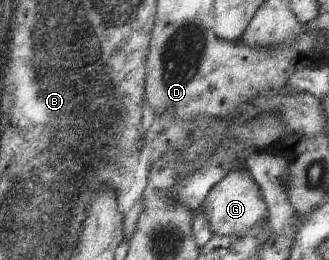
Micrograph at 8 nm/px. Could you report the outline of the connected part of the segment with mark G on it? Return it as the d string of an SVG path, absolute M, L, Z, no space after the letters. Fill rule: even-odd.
M245 168L231 170L222 182L214 186L205 200L204 207L195 211L195 213L199 212L205 212L209 216L215 234L232 236L233 238L241 238L253 228L265 226L266 223L269 223L268 217L270 215L261 186L249 169Z

